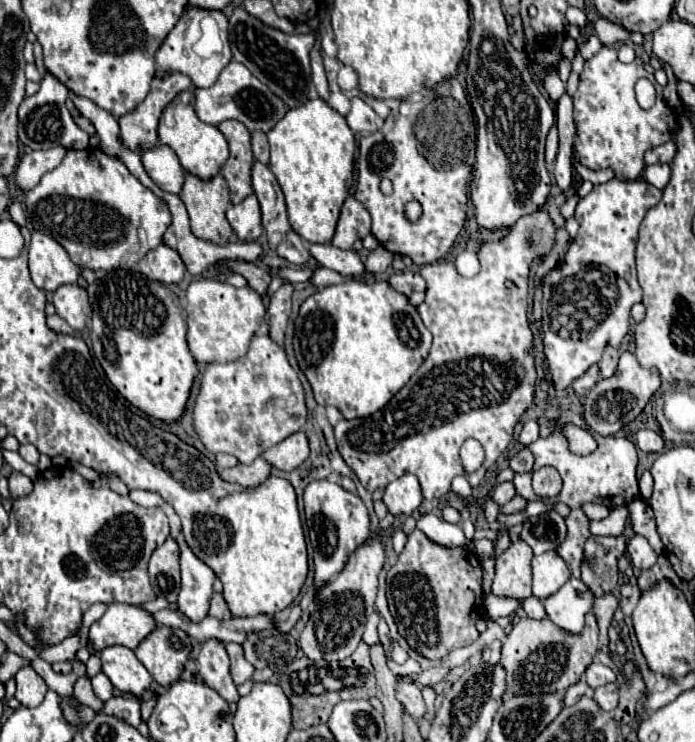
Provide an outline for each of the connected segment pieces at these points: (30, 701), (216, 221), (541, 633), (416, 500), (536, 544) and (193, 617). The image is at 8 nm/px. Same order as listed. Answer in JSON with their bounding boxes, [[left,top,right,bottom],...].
[[14,665,48,707],[178,173,232,243],[498,613,598,693],[384,475,422,515],[520,511,566,555],[176,535,216,623]]

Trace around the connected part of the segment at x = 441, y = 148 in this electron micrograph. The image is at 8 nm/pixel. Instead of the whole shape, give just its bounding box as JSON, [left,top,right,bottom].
[354,77,476,265]

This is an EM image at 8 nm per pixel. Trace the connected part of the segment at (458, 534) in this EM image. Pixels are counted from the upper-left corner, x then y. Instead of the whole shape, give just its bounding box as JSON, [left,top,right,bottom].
[418,513,468,547]

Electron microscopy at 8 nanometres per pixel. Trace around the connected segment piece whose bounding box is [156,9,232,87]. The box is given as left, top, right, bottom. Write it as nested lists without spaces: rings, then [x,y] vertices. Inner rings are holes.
[[[186,9],[186,13],[182,15],[182,19],[178,21],[178,25],[170,31],[170,35],[166,37],[166,41],[162,43],[162,47],[156,53],[156,63],[158,63],[158,75],[166,75],[168,71],[180,71],[184,75],[188,75],[196,87],[212,87],[212,83],[216,83],[220,71],[232,61],[232,53],[230,53],[230,45],[228,45],[228,19],[224,17],[222,11],[202,11],[202,9]],[[204,15],[214,15],[218,25],[220,25],[220,33],[222,33],[222,41],[224,41],[224,49],[222,53],[216,53],[208,59],[198,57],[192,51],[192,45],[202,37],[200,31],[200,19]]]

